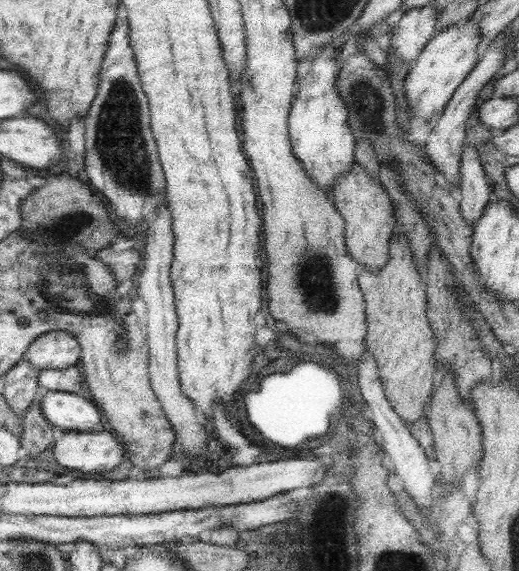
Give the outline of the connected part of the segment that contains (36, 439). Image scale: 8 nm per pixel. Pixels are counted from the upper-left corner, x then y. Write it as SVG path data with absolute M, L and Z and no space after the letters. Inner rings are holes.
M38 398L30 403L24 418L20 419L18 441L20 441L20 446L24 448L23 458L28 458L30 454L39 454L50 442L53 442L52 426L44 419L44 415L40 411L40 405L38 405Z

